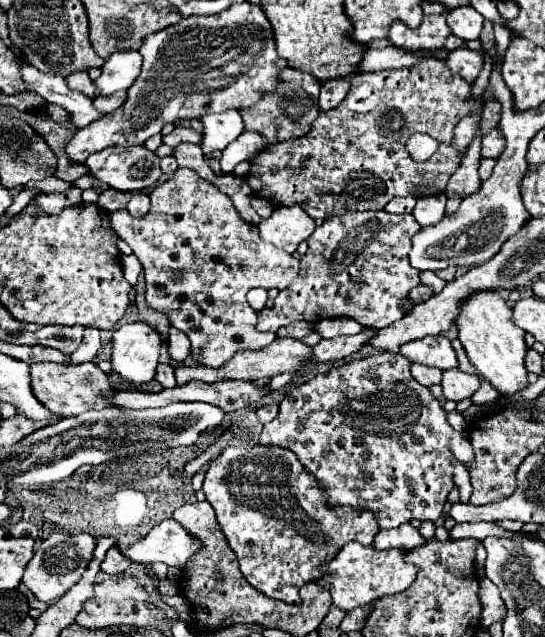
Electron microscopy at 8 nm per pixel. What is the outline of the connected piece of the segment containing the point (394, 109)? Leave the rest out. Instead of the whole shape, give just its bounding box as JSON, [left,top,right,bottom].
[247,58,471,222]

